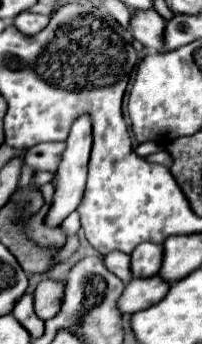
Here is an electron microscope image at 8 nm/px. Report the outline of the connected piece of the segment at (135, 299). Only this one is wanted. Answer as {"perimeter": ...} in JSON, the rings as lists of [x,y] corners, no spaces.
{"perimeter":[[[149,277],[149,279],[131,279],[125,285],[125,291],[121,293],[121,299],[117,301],[117,309],[123,315],[137,313],[141,309],[147,309],[155,303],[159,303],[169,291],[169,283],[163,279]]]}

